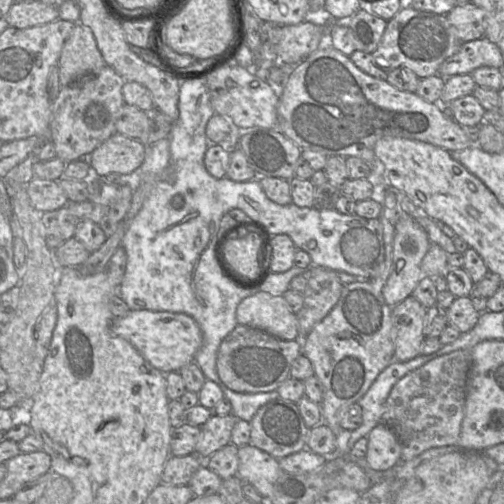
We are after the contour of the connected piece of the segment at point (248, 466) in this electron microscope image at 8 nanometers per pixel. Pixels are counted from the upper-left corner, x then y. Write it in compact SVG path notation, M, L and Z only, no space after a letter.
M249 444L238 448L238 458L237 475L252 484L264 499L268 498L283 472L278 459Z

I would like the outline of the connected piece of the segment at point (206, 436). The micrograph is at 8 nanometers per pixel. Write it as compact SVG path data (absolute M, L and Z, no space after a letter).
M212 414L208 421L200 427L200 435L193 454L205 461L214 452L229 444L232 429L237 420L241 419L233 414L225 416Z

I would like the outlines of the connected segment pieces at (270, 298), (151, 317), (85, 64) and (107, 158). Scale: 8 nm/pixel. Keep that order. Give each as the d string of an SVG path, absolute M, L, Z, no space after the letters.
M260 291L244 298L237 306L236 320L282 340L299 338L297 316L283 296Z
M130 310L126 316L114 319L112 332L130 342L153 367L164 374L178 372L194 361L202 345L199 325L184 313Z
M75 23L58 60L61 87L70 85L83 76L97 74L105 65L92 31Z
M114 133L87 158L91 173L98 177L109 173L133 176L144 161L145 148L137 139Z

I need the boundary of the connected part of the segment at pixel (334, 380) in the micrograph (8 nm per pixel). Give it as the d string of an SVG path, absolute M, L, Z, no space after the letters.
M384 207L382 208L381 215L379 217L379 220L383 227L383 238L384 238L384 246L385 246L385 260L384 260L384 270L383 272L373 278L369 279L364 282L354 282L350 284L344 284L342 287L341 295L339 297L339 300L337 304L334 306L334 308L330 311L330 313L321 320L318 324L314 326L314 328L311 330L311 332L305 337L301 339L302 342L302 354L304 354L312 363L314 368L314 374L315 376L321 381L321 383L324 386L324 396L322 399L322 402L320 403L321 412L322 412L322 422L326 424L332 432L341 440L344 436L344 433L346 432L352 432L352 431L345 431L341 428L339 424L339 410L341 407L346 407L350 404L357 403L360 398L362 398L365 393L368 391L372 383L375 381L375 379L378 377L378 375L394 361L394 352L395 352L395 338L394 338L394 325L392 322L392 308L384 300L382 289L391 273L391 266L392 266L392 260L393 260L393 244L394 244L394 235L395 235L395 225L393 225L384 215Z

